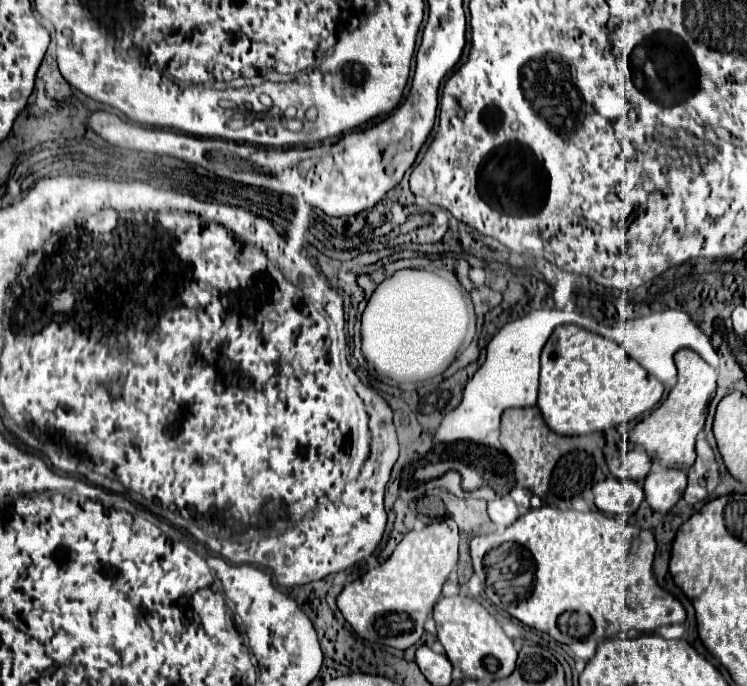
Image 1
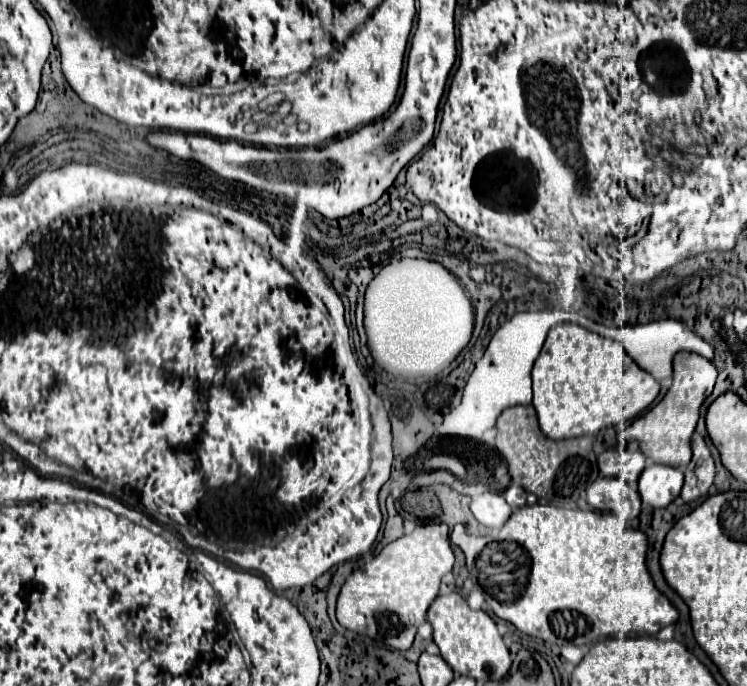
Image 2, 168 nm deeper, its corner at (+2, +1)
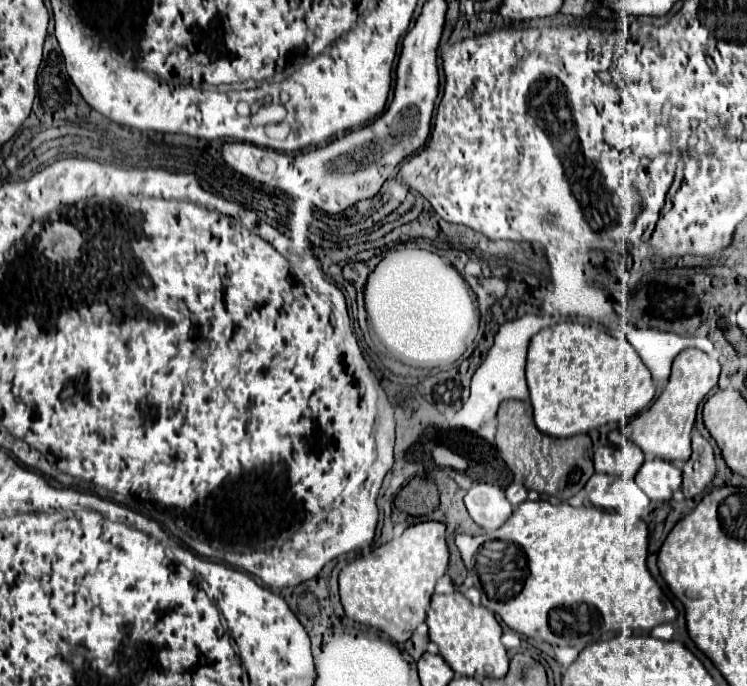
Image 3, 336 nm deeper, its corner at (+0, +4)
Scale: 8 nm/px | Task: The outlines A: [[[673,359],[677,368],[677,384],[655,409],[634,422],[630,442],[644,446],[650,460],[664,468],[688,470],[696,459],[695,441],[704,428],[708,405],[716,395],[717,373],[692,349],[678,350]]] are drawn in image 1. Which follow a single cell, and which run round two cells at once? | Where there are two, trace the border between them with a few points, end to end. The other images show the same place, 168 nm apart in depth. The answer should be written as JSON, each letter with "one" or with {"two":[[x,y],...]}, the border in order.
{"A":"one"}

